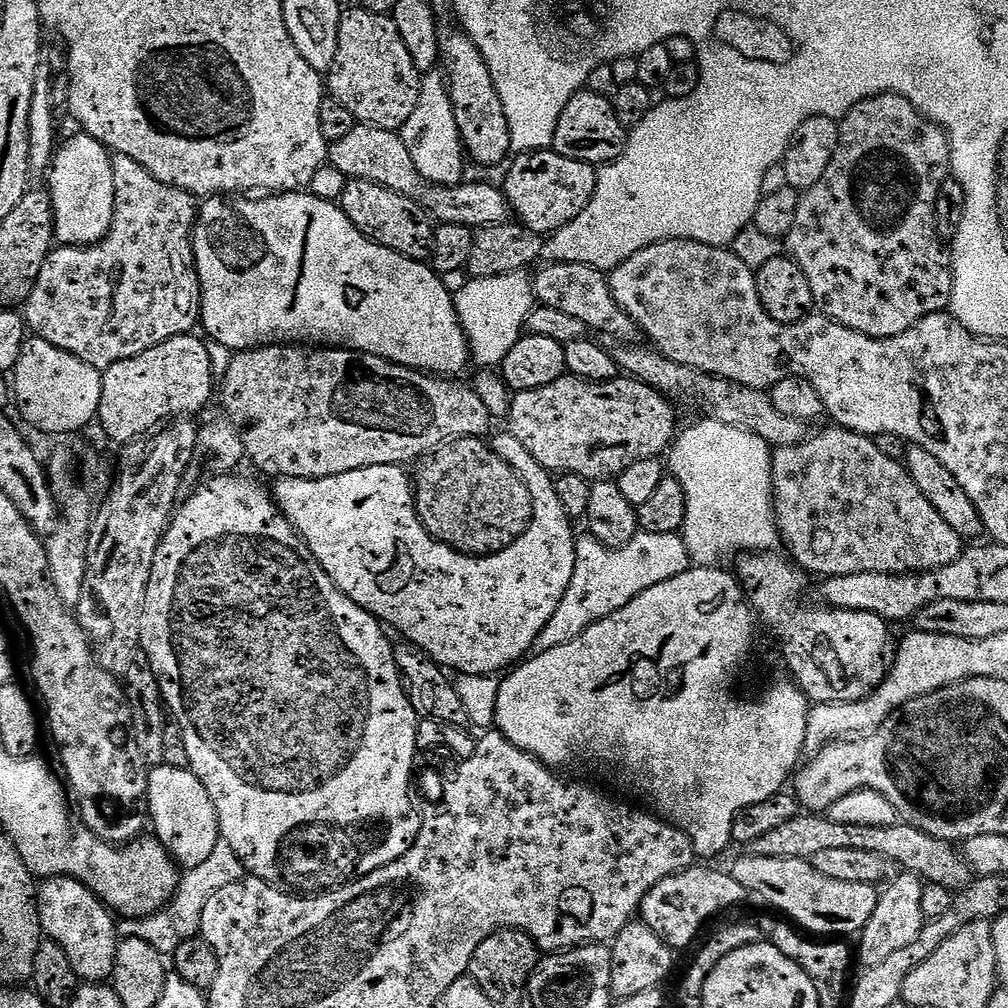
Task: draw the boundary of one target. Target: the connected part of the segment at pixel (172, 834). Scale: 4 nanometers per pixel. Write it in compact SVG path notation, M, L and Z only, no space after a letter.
M164 762L149 771L146 812L150 817L150 828L156 831L153 832L155 839L164 845L177 865L185 869L206 862L222 839L214 802L206 786L202 786L200 779L187 767L171 768L168 762Z

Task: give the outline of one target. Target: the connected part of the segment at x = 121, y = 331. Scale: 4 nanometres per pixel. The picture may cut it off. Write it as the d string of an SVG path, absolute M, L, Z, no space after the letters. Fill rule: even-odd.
M121 152L112 156L112 169L114 170L114 190L116 191L116 209L110 230L97 241L96 244L87 246L56 246L48 253L44 260L42 270L36 279L34 290L22 305L22 315L27 331L32 336L41 336L46 342L82 358L82 362L90 362L90 366L101 370L109 368L114 362L134 358L162 342L175 336L186 336L193 331L192 327L200 324L200 279L196 269L196 255L192 249L192 229L196 226L198 204L192 193L184 192L181 188L170 186L154 174L146 171L134 158L126 158Z

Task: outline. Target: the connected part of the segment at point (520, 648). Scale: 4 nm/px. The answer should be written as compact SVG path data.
M510 434L491 437L490 443L500 453L502 459L524 479L532 499L532 521L528 523L528 528L506 550L495 552L492 556L467 556L464 552L456 552L448 545L433 540L430 533L424 528L420 515L416 513L413 481L410 479L409 473L407 476L404 473L405 469L398 464L366 466L362 470L350 470L346 474L338 474L321 480L303 480L302 478L286 476L277 479L275 481L275 484L277 483L276 488L274 487L274 499L280 505L280 511L295 524L297 532L308 543L310 550L318 558L318 562L326 572L330 574L332 581L355 604L372 613L377 620L385 625L391 626L393 624L394 627L400 628L401 634L404 635L403 639L419 648L424 655L429 656L433 664L445 670L453 668L456 674L460 676L490 676L503 673L505 670L519 665L533 651L536 639L542 634L546 622L550 622L550 618L554 618L554 610L558 610L558 602L562 602L562 594L566 594L566 590L570 586L570 578L574 578L574 566L576 565L577 533L572 532L574 520L568 515L567 510L559 500L553 473L543 468L538 462L538 458L534 458L534 454L530 454L530 450L526 450L526 446L522 446L522 442L518 442L518 438L514 438Z

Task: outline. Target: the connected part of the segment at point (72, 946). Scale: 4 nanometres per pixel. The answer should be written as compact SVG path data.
M68 876L47 877L37 889L37 908L41 931L62 946L81 981L99 983L111 977L120 941L117 923L92 891Z

